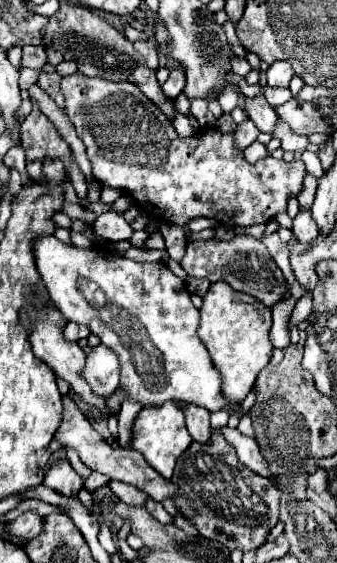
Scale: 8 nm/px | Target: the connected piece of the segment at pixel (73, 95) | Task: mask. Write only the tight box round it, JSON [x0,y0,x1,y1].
[61,73,307,227]

